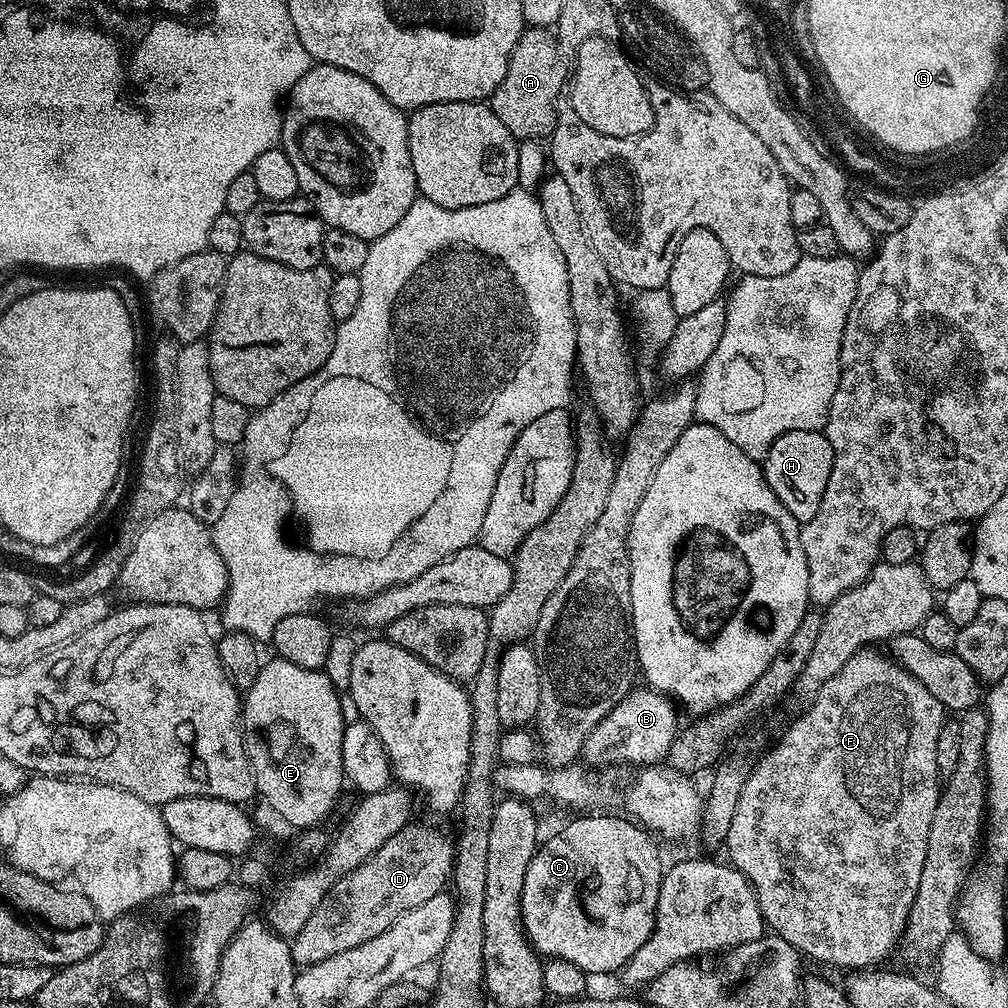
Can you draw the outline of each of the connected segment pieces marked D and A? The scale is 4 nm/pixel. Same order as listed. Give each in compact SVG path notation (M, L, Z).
M410 822L405 828L398 830L394 838L386 838L386 842L382 842L380 849L369 860L364 860L357 868L347 872L341 880L337 880L322 898L322 902L318 902L314 914L306 918L306 926L302 926L302 930L298 930L298 934L290 940L292 961L297 966L320 963L332 955L341 954L344 950L361 946L362 942L382 934L396 919L402 917L402 914L445 891L452 874L453 837L451 835L448 837L446 833L439 832L428 824L416 823Z
M525 27L524 33L518 38L518 46L514 46L506 78L502 78L498 90L494 90L490 97L492 112L498 114L502 126L506 126L506 130L510 130L517 141L540 142L551 137L556 125L560 91L563 88L565 91L570 80L570 68L564 65L563 54L559 39L547 28Z

